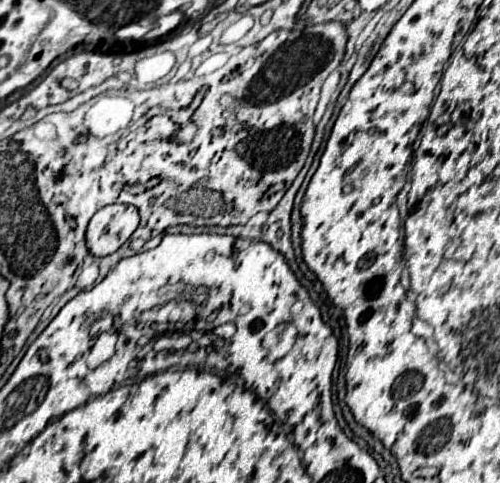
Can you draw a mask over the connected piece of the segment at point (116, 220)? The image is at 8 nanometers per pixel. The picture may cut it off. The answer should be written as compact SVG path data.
M127 204L101 208L87 226L85 242L93 256L109 256L119 250L139 226L139 210Z

